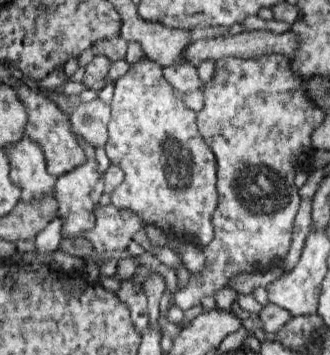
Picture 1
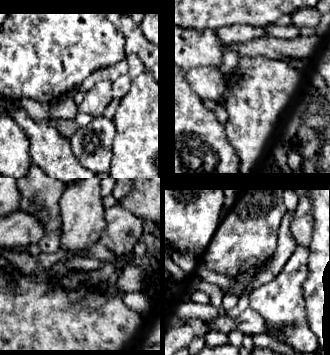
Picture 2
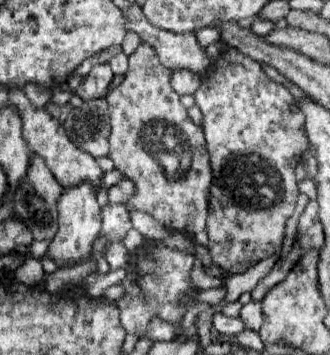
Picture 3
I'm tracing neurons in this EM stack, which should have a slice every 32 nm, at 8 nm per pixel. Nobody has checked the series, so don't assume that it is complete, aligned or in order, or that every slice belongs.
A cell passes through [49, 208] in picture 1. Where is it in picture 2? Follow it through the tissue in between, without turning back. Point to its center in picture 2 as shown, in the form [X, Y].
[20, 230]

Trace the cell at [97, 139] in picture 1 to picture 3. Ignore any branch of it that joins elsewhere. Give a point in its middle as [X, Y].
[88, 125]

